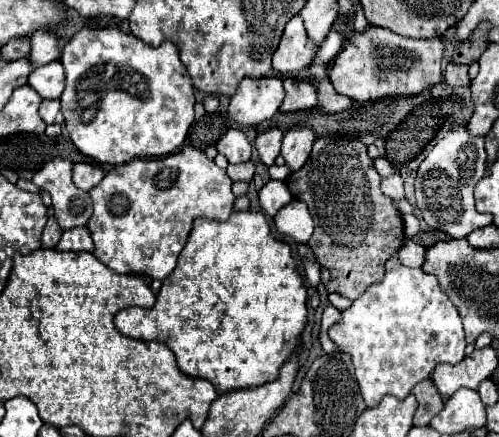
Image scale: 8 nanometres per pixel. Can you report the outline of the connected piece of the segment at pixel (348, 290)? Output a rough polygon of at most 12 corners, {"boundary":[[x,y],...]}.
{"boundary":[[319,137],[287,177],[329,293],[385,275],[403,219],[367,145]]}

